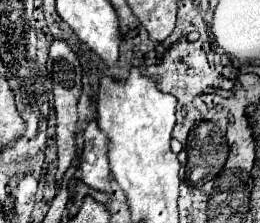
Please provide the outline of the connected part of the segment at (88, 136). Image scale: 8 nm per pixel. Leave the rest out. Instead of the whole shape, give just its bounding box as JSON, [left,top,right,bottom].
[80,120,112,194]

